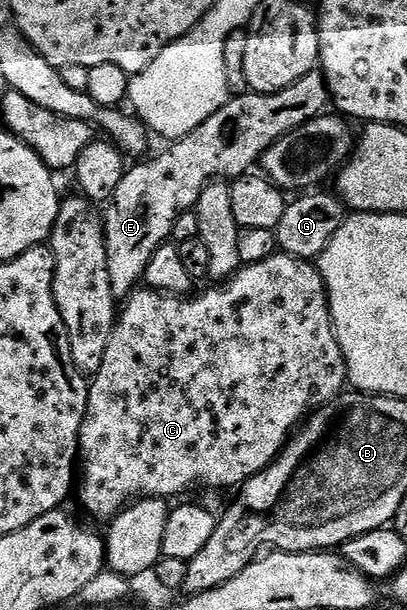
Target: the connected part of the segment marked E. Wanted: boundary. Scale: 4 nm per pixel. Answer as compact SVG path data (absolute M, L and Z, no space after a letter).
M320 69L312 70L291 88L274 94L238 94L230 97L215 116L203 120L195 132L176 139L170 150L150 162L130 165L115 196L103 210L107 276L114 299L124 300L142 285L147 264L159 247L172 239L175 220L196 207L203 188L218 180L236 180L252 171L282 136L304 122L322 117L330 105L329 86Z

